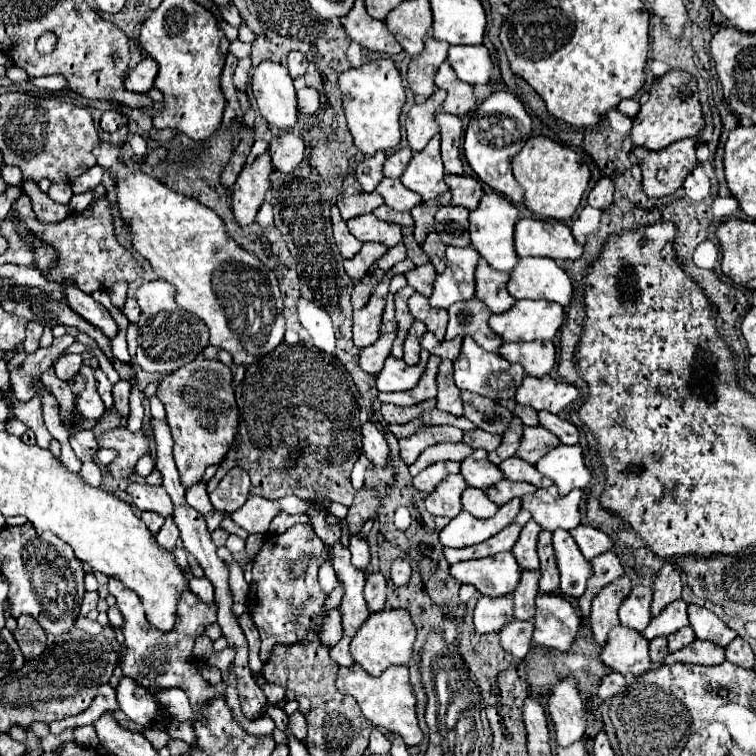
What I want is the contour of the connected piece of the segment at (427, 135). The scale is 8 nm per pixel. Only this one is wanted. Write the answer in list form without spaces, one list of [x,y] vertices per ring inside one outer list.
[[[437,89],[429,99],[411,107],[407,115],[407,141],[413,151],[421,151],[433,135],[439,133],[439,125],[435,121],[437,111],[445,101],[445,91]]]

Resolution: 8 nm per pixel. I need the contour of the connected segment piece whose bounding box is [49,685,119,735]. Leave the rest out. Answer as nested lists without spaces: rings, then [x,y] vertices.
[[[103,685],[103,687],[99,687],[99,695],[95,697],[95,701],[91,703],[91,707],[87,711],[83,711],[81,715],[67,717],[67,719],[61,719],[57,723],[51,723],[49,731],[59,735],[63,729],[75,729],[75,727],[81,727],[81,725],[91,725],[97,717],[101,717],[107,711],[119,711],[119,703],[117,703],[117,697],[115,697],[115,689],[109,687],[109,685]]]

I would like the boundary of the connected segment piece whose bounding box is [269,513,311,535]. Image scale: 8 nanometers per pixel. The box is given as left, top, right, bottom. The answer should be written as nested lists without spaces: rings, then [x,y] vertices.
[[[279,513],[279,515],[273,519],[273,525],[269,527],[269,533],[273,533],[273,535],[285,533],[285,531],[287,531],[289,527],[293,527],[295,523],[311,525],[311,521],[309,521],[307,515],[287,515],[287,513]]]

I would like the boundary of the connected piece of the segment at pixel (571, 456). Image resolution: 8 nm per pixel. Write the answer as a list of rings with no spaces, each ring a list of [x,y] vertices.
[[[559,445],[541,457],[535,467],[545,477],[553,479],[561,495],[567,495],[573,489],[585,489],[591,481],[591,471],[585,465],[583,449],[579,445]]]

